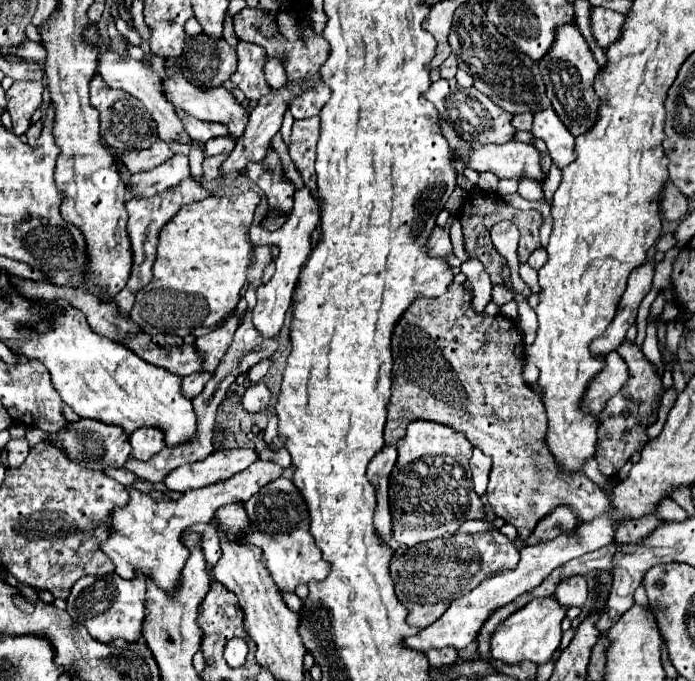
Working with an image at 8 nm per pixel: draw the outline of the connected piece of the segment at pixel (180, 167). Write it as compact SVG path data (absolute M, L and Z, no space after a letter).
M172 155L166 163L144 171L144 173L136 173L130 179L132 185L132 195L142 195L142 197L152 197L168 187L178 185L180 181L190 177L190 165L188 165L188 157L186 155Z

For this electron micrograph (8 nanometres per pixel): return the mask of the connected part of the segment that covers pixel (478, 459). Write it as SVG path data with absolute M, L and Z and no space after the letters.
M474 447L474 455L472 455L472 459L470 459L470 469L472 469L474 491L476 491L478 495L484 495L484 491L486 491L490 467L492 467L492 459L488 459L480 449Z

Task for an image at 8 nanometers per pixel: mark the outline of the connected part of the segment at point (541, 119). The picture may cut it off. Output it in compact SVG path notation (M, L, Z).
M552 107L536 111L534 123L532 123L532 135L542 139L548 145L548 153L558 167L566 167L568 163L574 161L574 153L572 153L574 137L564 127L564 123L556 119L556 113L552 111Z

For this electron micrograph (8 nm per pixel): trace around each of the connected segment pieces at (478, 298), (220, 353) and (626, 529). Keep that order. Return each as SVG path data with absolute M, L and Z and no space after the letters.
M468 259L466 263L460 265L460 269L468 277L468 281L472 281L472 285L474 285L472 307L474 307L476 313L482 313L486 303L490 301L490 289L492 289L490 277L488 277L484 265L478 259Z
M240 299L234 313L228 319L224 319L224 323L218 329L214 329L212 333L196 339L194 345L204 355L204 371L214 371L218 367L220 359L224 357L226 349L232 343L232 337L234 337L234 331L238 327L238 319L240 319L242 313L244 313L244 303Z
M644 515L644 519L620 523L620 531L616 531L616 541L618 543L638 543L654 531L654 523L658 523L656 515Z

